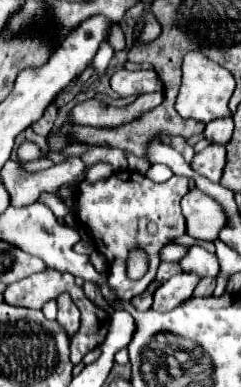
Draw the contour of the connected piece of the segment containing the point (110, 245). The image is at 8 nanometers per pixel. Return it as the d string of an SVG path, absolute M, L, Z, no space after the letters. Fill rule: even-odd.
M128 169L114 171L110 177L100 179L96 183L90 183L88 179L84 179L78 185L76 217L92 233L96 249L108 259L110 263L108 285L118 295L120 301L130 301L134 295L146 291L160 263L158 249L170 243L172 237L186 233L184 217L180 211L180 199L186 195L186 189L188 189L186 177L174 175L164 183L154 183L152 179ZM134 247L144 249L148 255L148 271L138 281L132 281L126 271L128 255L130 255L130 249Z

